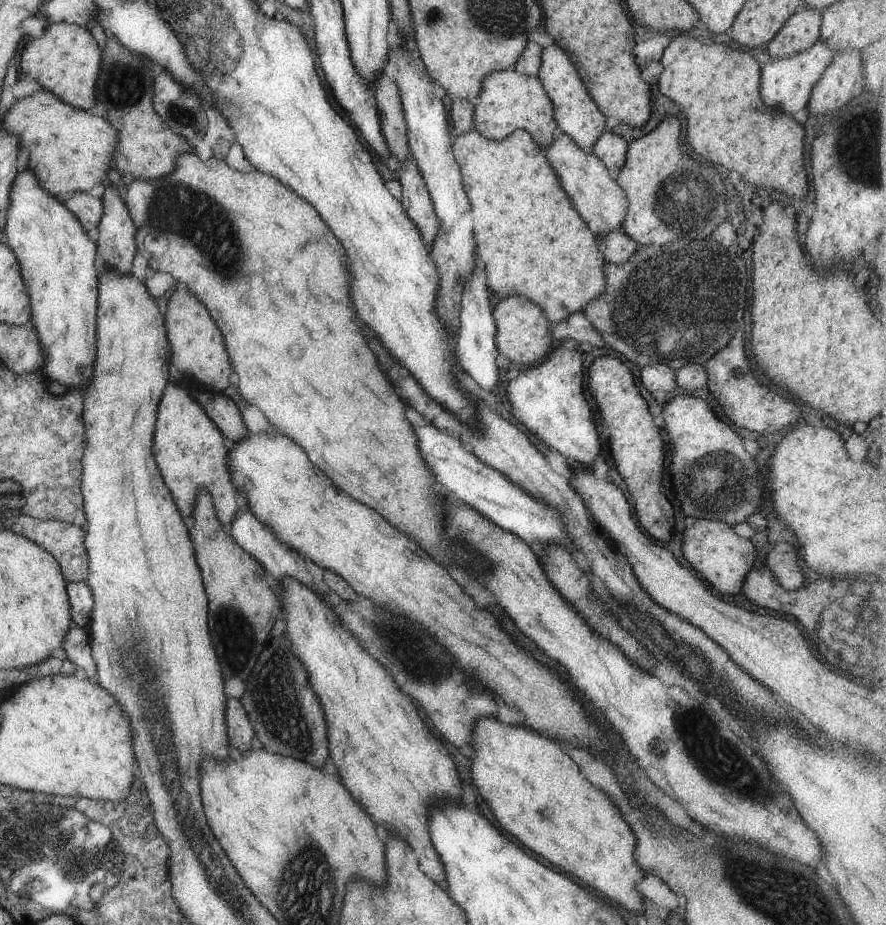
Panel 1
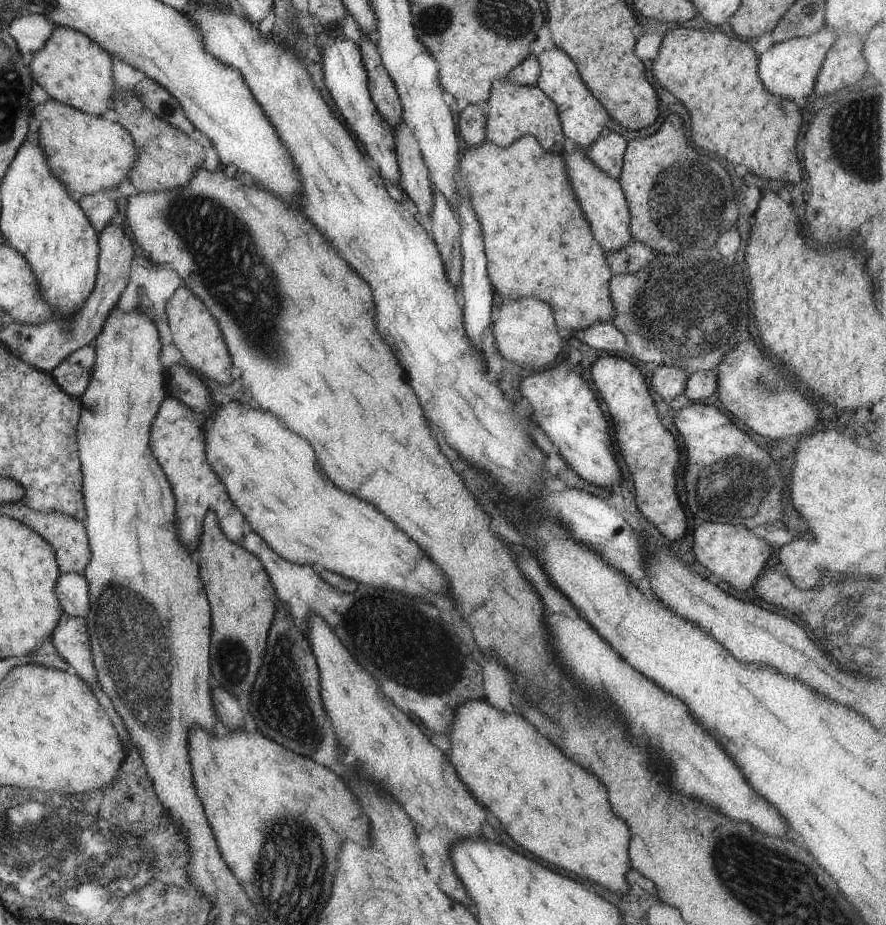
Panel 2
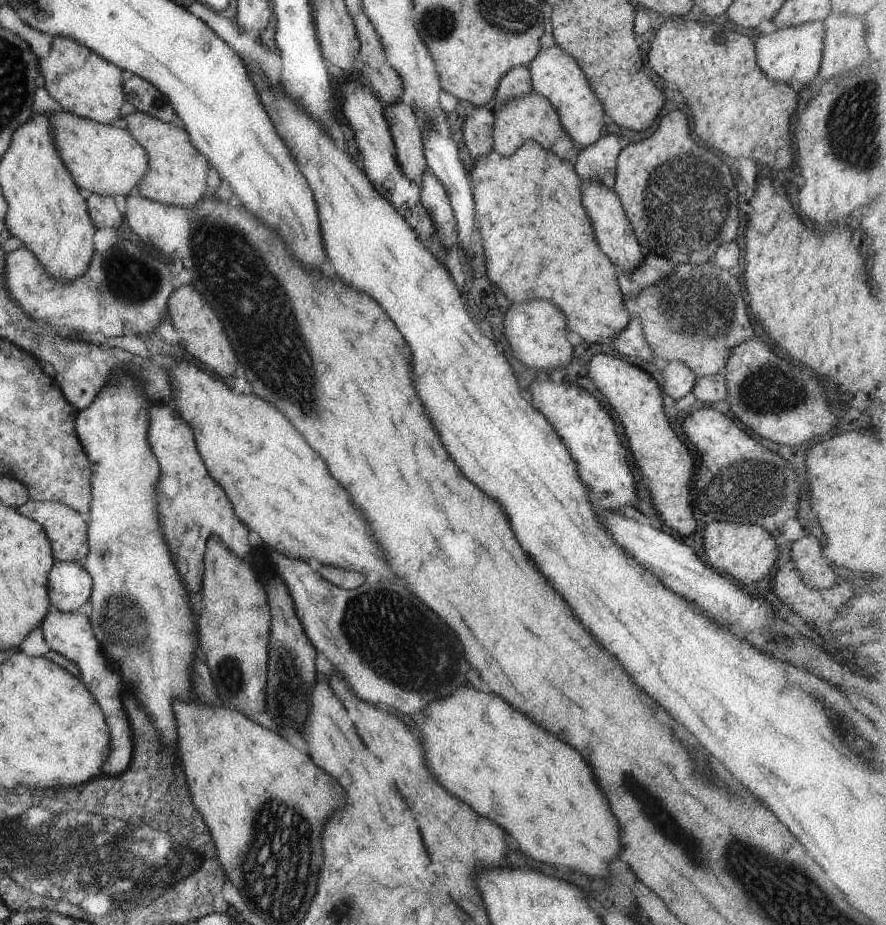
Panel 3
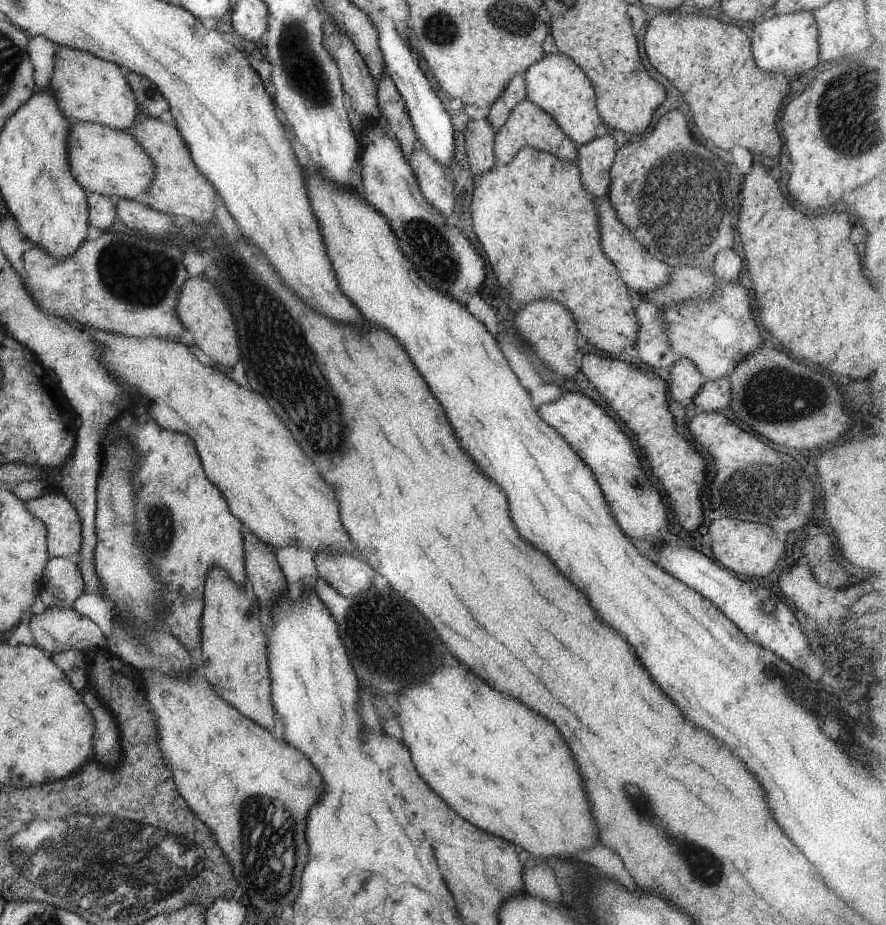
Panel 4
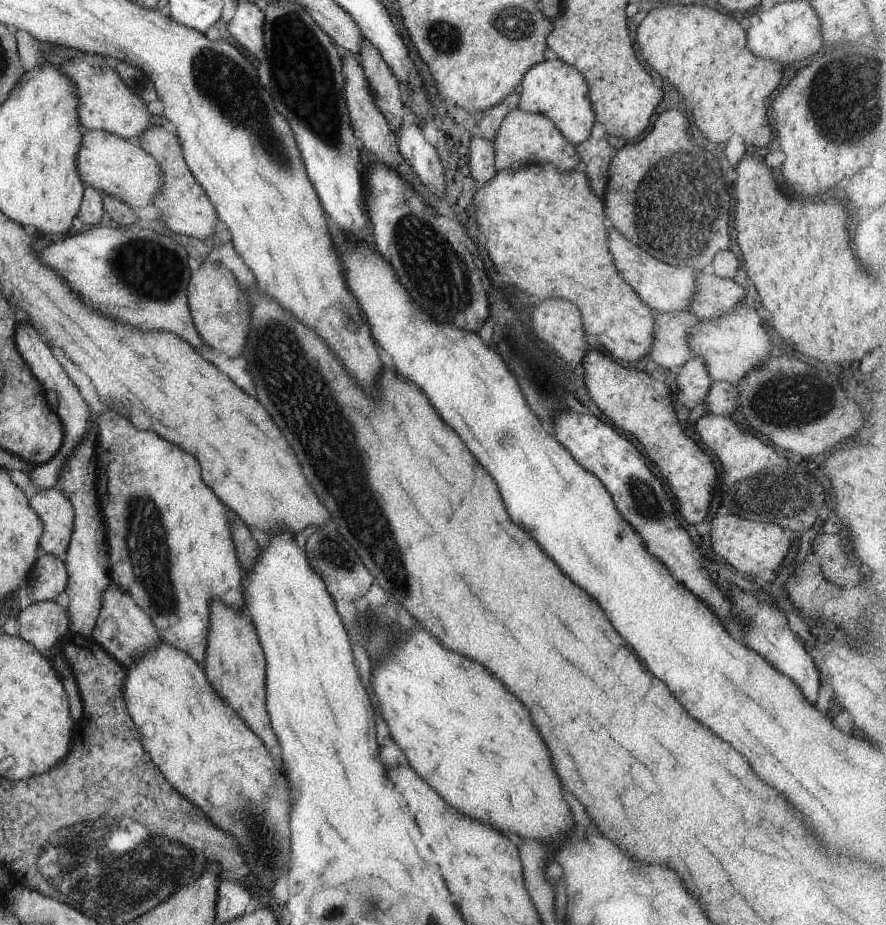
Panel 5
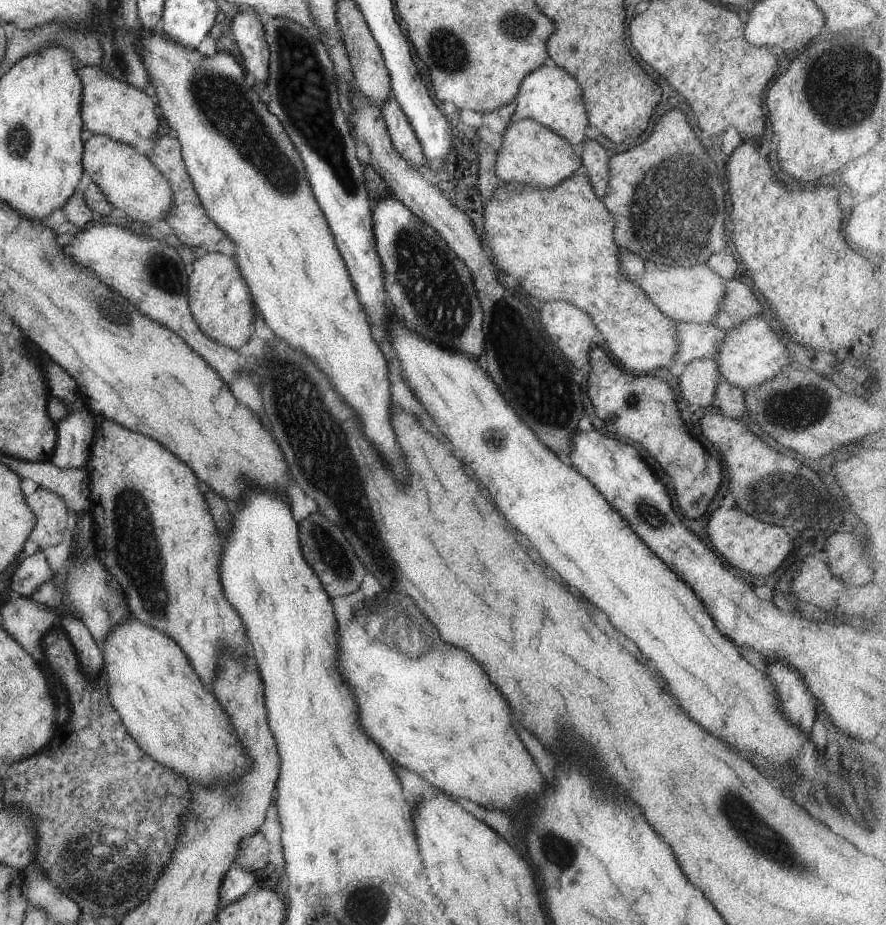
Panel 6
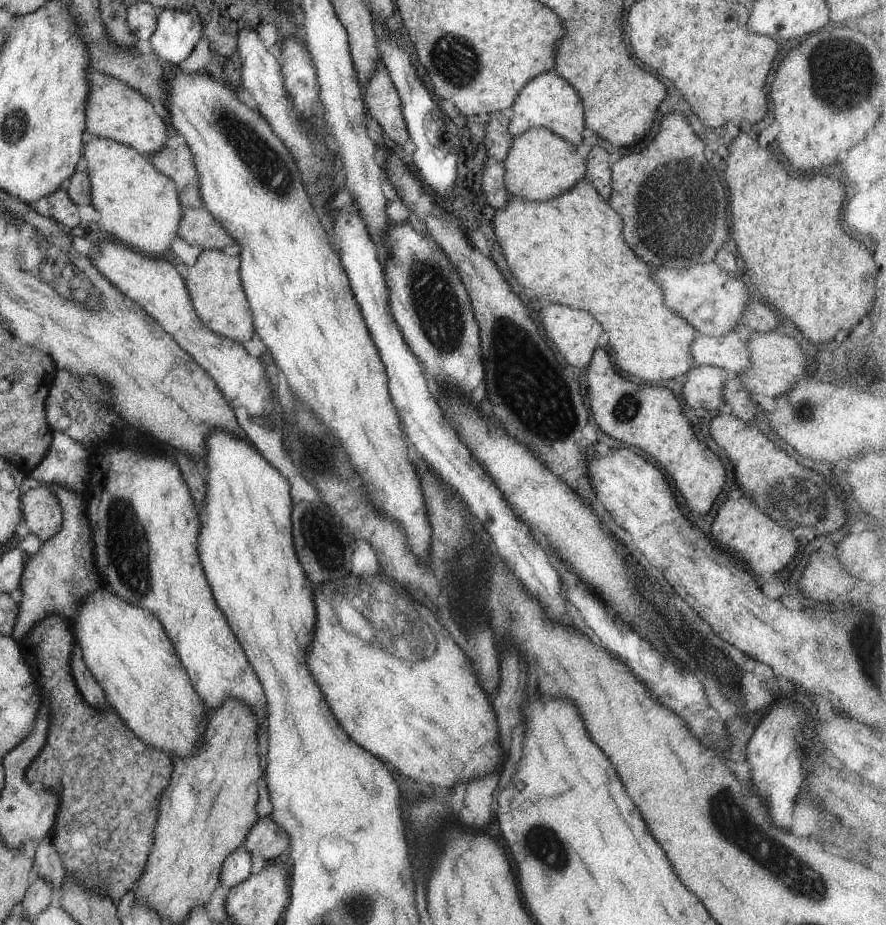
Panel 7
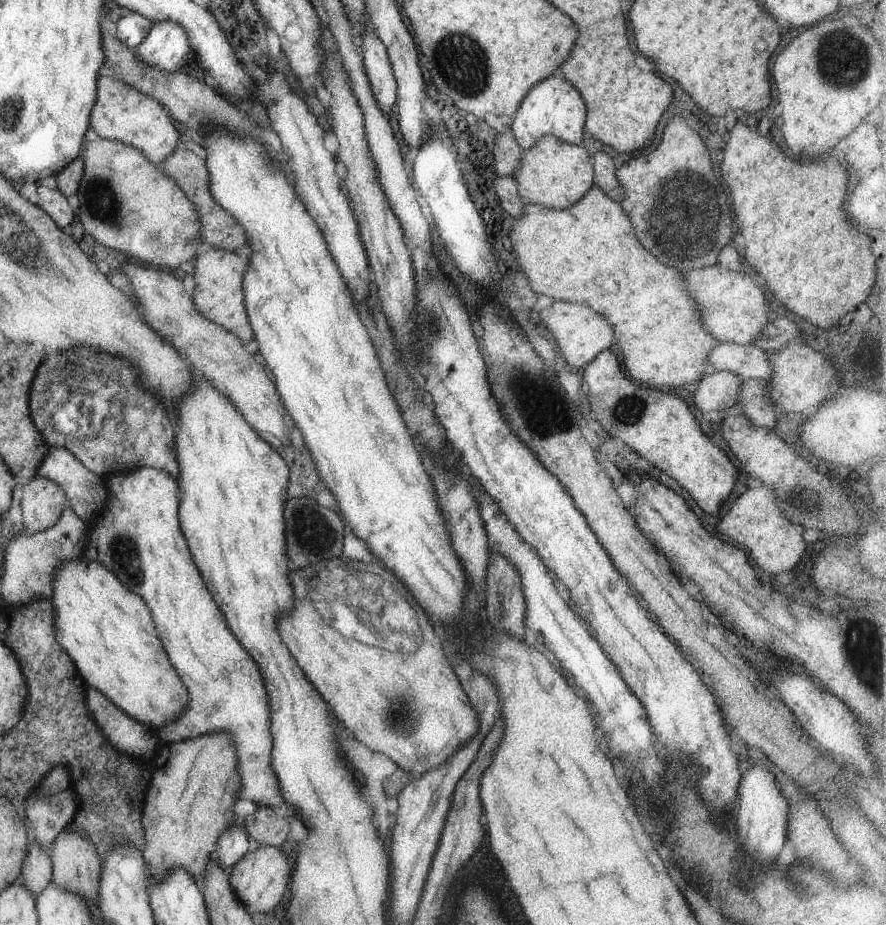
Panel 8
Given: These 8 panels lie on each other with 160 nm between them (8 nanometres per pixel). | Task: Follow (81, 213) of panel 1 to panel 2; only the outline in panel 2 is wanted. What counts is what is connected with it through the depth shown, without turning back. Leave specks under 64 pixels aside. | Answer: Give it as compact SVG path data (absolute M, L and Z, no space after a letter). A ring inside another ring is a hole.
M104 191L82 196L77 202L98 234L112 224L113 218L119 212L117 201L111 199Z

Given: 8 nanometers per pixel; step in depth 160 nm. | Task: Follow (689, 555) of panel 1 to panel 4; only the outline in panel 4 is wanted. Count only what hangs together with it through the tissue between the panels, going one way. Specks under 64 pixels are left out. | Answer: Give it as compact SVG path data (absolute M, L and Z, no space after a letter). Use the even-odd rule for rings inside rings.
M720 518L710 524L708 532L712 534L710 548L712 548L716 562L720 562L724 568L738 574L740 578L768 576L784 554L784 544L780 542L769 526L740 522L740 520L732 520L732 518Z

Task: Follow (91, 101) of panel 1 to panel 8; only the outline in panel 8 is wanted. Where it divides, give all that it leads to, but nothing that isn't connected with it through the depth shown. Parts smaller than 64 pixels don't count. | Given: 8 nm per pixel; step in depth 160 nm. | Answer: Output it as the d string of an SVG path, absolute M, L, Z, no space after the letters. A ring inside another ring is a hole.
M99 76L97 97L91 110L89 127L102 139L123 142L143 152L151 163L160 163L174 152L181 140L171 115L157 100L112 77Z

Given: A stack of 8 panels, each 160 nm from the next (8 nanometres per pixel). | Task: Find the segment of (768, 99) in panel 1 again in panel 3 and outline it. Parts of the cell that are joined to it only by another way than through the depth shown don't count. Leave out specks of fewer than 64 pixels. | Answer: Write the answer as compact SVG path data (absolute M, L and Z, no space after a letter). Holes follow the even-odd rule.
M809 21L799 26L784 26L772 34L761 35L755 41L755 54L758 66L771 80L786 82L788 85L808 86L818 80L824 48L824 24L822 21Z

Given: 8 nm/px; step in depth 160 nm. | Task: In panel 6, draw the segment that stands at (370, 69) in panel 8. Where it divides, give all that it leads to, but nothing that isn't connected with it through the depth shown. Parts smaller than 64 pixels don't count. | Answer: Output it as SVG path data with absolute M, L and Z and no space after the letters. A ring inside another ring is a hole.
M394 96L380 107L394 148L416 168L426 164L421 142Z

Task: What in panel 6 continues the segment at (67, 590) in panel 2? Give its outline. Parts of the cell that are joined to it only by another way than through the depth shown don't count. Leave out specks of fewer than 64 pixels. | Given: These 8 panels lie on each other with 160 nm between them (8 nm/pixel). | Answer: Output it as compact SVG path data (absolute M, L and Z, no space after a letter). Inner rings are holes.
M41 550L24 558L12 573L10 586L14 596L31 598L38 586L52 580L55 573L50 569L46 556Z

